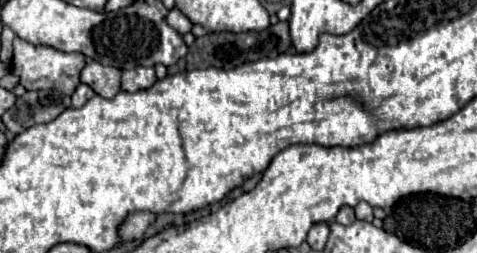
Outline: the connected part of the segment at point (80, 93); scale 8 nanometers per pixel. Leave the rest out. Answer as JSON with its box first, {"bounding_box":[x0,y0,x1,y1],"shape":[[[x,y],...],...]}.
{"bounding_box":[72,83,94,107],"shape":[[[84,83],[78,85],[76,91],[74,91],[74,95],[72,95],[72,107],[82,107],[92,95],[94,95],[94,91],[88,85],[84,85]]]}

